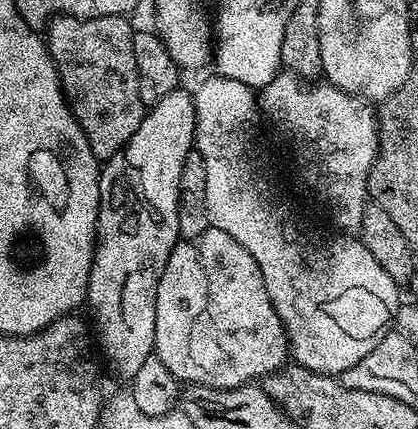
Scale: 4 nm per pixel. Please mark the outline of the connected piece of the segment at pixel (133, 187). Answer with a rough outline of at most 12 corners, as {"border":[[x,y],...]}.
{"border":[[163,95],[100,170],[85,292],[109,369],[154,356],[197,116]]}

